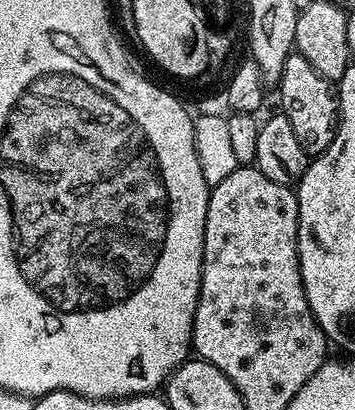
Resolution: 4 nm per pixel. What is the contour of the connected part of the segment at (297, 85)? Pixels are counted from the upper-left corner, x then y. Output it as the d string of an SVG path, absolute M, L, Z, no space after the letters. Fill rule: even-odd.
M290 54L287 62L283 62L279 91L281 91L280 111L295 129L295 135L299 137L299 146L303 146L303 150L310 158L320 156L323 150L327 150L327 146L331 146L337 133L339 96L334 85L324 80L319 70L315 70L315 66L307 62L307 58Z

